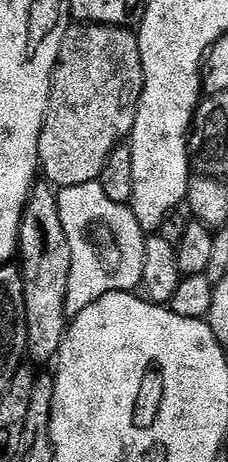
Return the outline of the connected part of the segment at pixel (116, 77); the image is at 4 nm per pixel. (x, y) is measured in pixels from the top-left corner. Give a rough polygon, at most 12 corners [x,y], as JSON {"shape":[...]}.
{"shape":[[77,23],[39,141],[58,190],[100,181],[145,86],[136,32]]}

